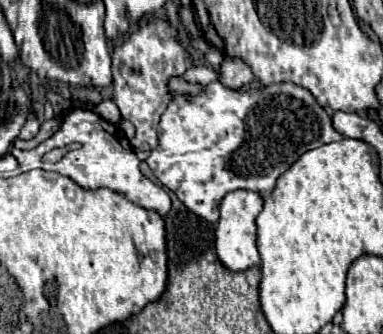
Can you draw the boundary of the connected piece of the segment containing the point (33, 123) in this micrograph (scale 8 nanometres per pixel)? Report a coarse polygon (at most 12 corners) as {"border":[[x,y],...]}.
{"border":[[30,117],[26,121],[20,139],[24,141],[34,139],[40,123],[38,119]]}

